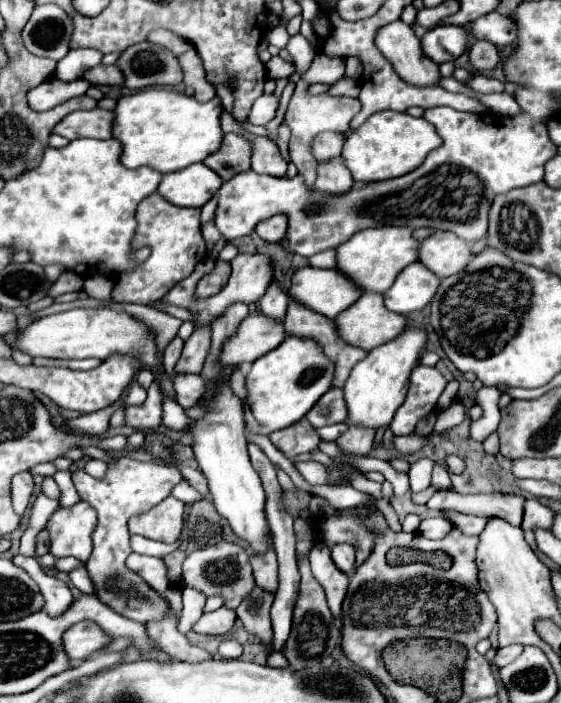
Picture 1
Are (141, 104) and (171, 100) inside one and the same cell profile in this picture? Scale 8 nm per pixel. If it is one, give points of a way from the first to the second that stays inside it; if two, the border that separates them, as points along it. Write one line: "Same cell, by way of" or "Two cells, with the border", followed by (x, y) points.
Same cell, by way of (156, 102)

